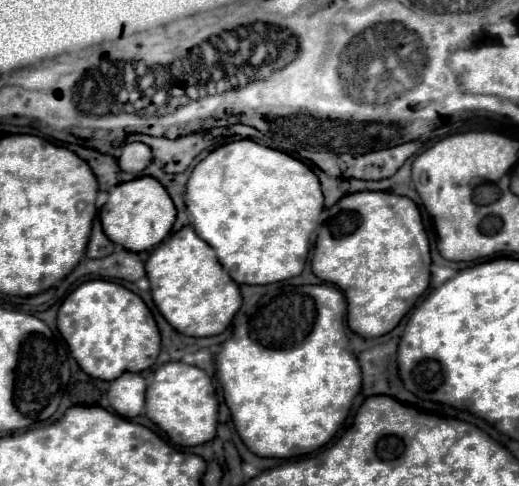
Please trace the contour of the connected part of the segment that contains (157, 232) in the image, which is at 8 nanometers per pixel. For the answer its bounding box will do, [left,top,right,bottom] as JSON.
[99,176,175,252]

